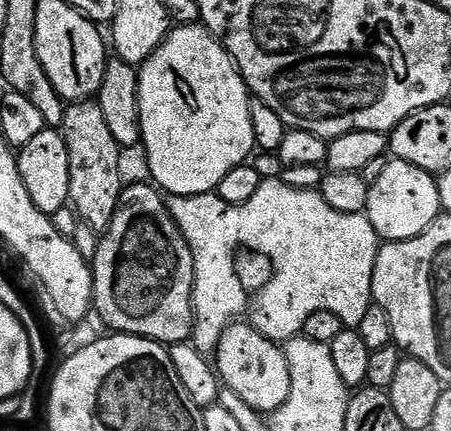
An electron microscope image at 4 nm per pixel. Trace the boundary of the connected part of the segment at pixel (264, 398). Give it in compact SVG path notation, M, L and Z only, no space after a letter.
M234 323L223 331L217 344L215 368L224 388L235 391L235 395L239 395L239 399L256 413L270 415L287 403L291 371L287 367L284 348L276 341L268 341L248 323Z

